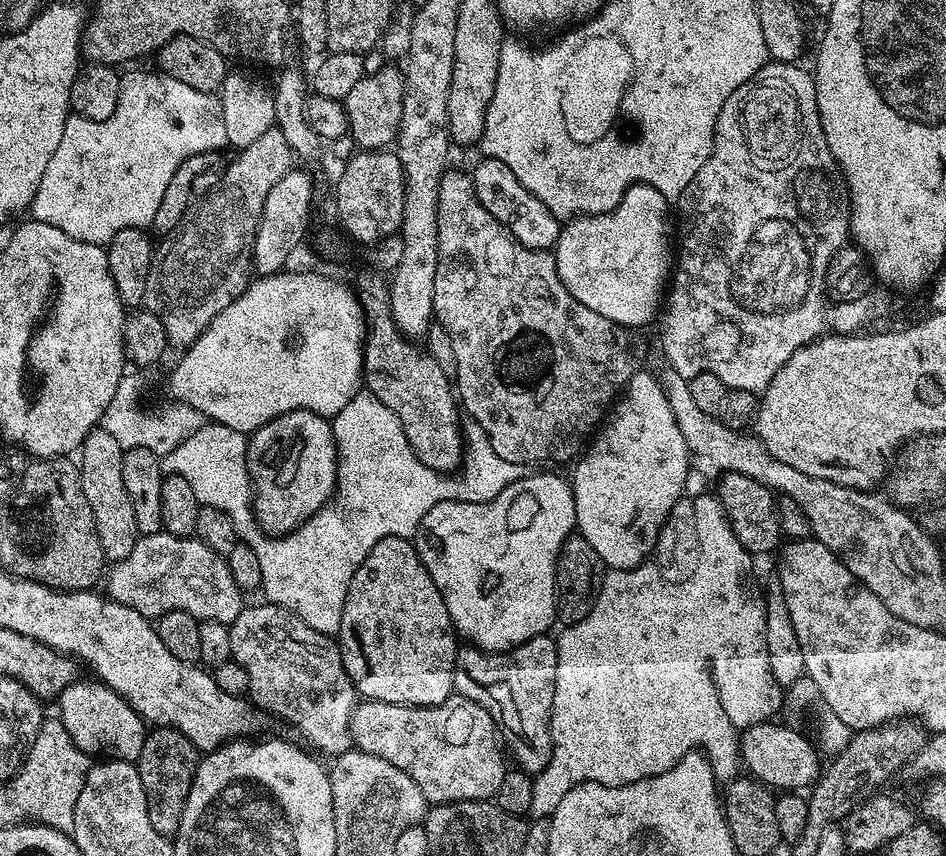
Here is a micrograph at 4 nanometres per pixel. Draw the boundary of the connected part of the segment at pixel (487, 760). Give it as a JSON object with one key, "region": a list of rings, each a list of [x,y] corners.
{"region":[[[453,694],[446,702],[429,708],[364,700],[357,703],[352,711],[350,734],[353,745],[359,751],[374,754],[374,758],[386,758],[390,766],[398,766],[398,770],[405,772],[416,783],[418,790],[422,790],[429,805],[453,804],[459,800],[492,800],[506,771],[505,753],[498,739],[496,723],[485,708],[478,706],[478,702],[470,702],[459,694]]]}

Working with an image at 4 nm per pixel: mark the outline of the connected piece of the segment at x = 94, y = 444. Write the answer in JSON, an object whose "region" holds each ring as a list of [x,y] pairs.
{"region":[[[100,426],[93,428],[90,434],[86,434],[86,438],[78,449],[82,494],[90,506],[90,514],[94,518],[94,526],[104,551],[104,558],[108,562],[126,558],[126,554],[130,554],[130,550],[134,550],[138,539],[134,522],[134,506],[130,506],[126,486],[122,486],[122,458],[124,454],[125,451],[120,448],[117,439]]]}

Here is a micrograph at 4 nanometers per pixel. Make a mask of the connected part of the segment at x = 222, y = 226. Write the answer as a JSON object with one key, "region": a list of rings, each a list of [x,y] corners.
{"region":[[[273,126],[268,132],[262,134],[257,141],[250,143],[245,148],[239,149],[235,153],[237,155],[232,160],[232,165],[225,170],[220,176],[220,181],[201,198],[200,201],[195,201],[194,207],[185,215],[179,229],[171,234],[165,235],[161,244],[155,245],[152,261],[148,267],[148,273],[146,274],[146,286],[144,287],[144,298],[142,301],[143,307],[147,311],[152,312],[162,322],[162,330],[164,331],[164,339],[169,345],[172,344],[177,350],[183,350],[189,348],[194,341],[199,338],[201,334],[206,330],[206,326],[210,326],[210,322],[214,322],[214,318],[218,314],[222,314],[222,310],[226,310],[226,306],[230,306],[230,302],[234,302],[243,294],[244,289],[248,287],[250,283],[250,275],[253,271],[252,266],[252,243],[256,237],[256,227],[260,221],[260,211],[262,206],[266,202],[266,194],[270,194],[270,186],[274,186],[274,182],[278,182],[278,178],[282,178],[293,167],[292,160],[294,161],[294,153],[291,146],[286,142],[286,138],[282,138],[279,128]]]}

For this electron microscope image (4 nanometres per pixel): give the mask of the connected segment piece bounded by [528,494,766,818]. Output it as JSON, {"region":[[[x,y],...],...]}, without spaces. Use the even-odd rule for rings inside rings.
{"region":[[[705,494],[695,499],[686,496],[672,505],[671,514],[665,519],[659,538],[656,539],[652,556],[641,563],[643,568],[656,568],[656,572],[660,572],[660,584],[668,588],[668,604],[652,602],[652,594],[648,592],[648,586],[640,586],[640,574],[636,568],[614,568],[603,573],[590,614],[586,614],[586,618],[582,618],[577,624],[567,625],[562,630],[564,632],[555,637],[556,652],[564,652],[564,660],[572,656],[572,664],[576,664],[576,668],[568,668],[568,672],[564,672],[568,680],[560,680],[560,665],[555,664],[554,700],[551,702],[551,710],[548,714],[548,725],[552,735],[550,762],[541,772],[535,773],[532,782],[534,798],[530,798],[529,817],[551,817],[562,794],[566,794],[566,790],[570,790],[576,784],[598,782],[602,786],[615,788],[626,786],[670,770],[687,752],[697,750],[703,752],[710,762],[712,773],[717,781],[731,782],[737,779],[739,772],[736,771],[741,771],[742,768],[738,729],[726,718],[726,712],[722,710],[719,700],[724,700],[724,692],[744,692],[744,644],[756,644],[756,636],[766,636],[763,601],[759,597],[756,599],[750,596],[744,586],[743,574],[751,566],[752,560],[753,557],[744,549],[742,542],[738,542],[728,520],[725,519],[719,498],[714,494]],[[672,562],[680,568],[680,579],[672,577]]]}

